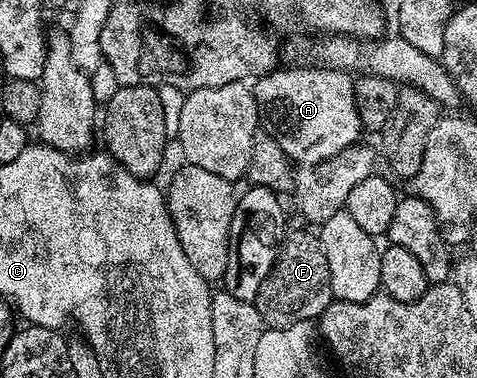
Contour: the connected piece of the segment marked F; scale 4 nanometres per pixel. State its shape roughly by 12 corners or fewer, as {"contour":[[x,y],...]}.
{"contour":[[319,237],[283,243],[254,303],[265,327],[319,319],[332,301]]}

